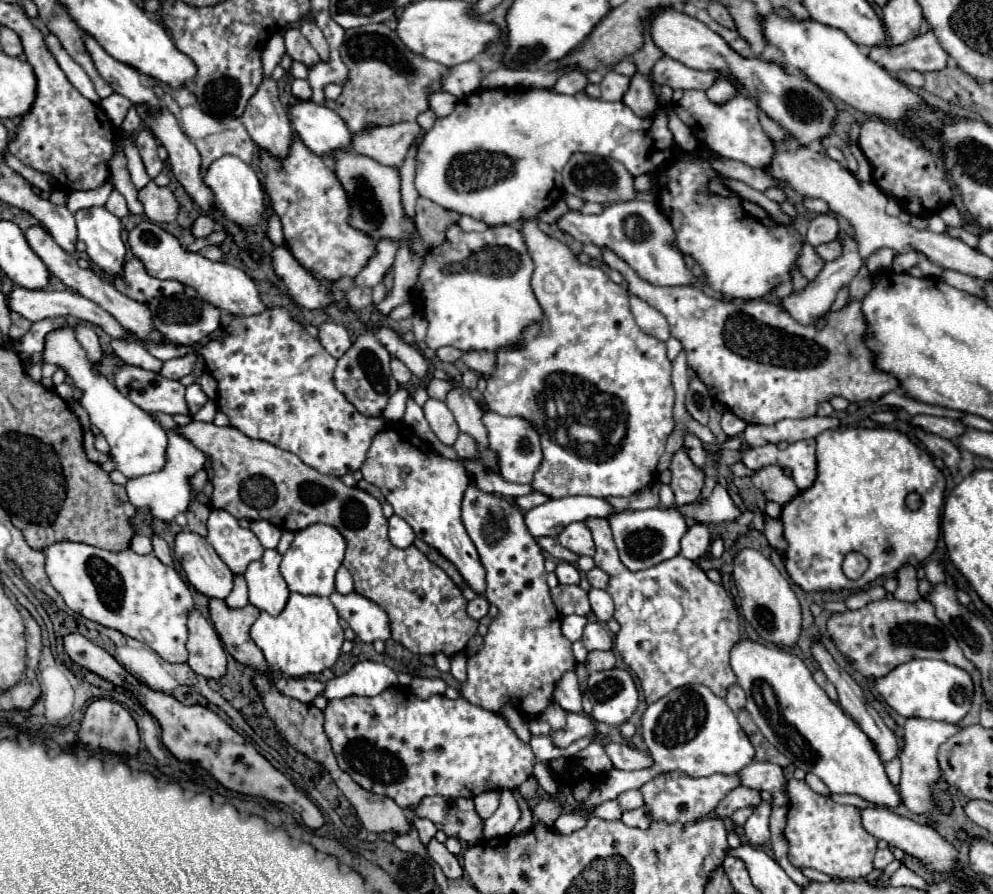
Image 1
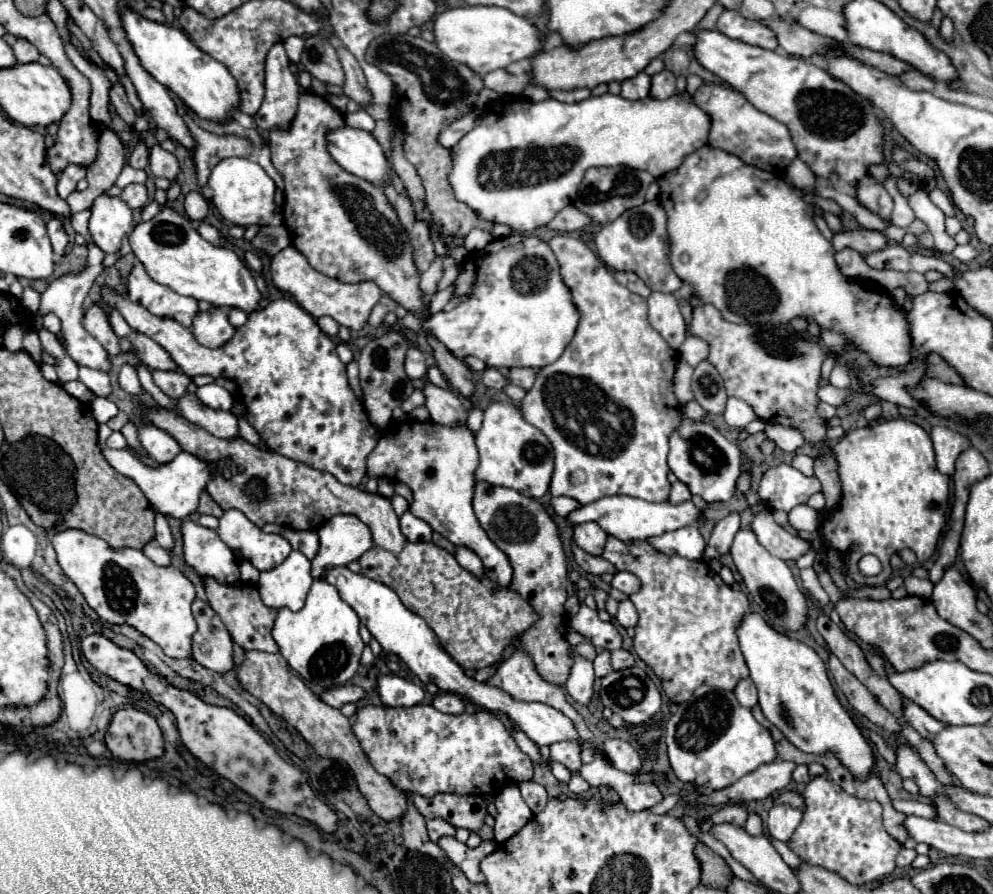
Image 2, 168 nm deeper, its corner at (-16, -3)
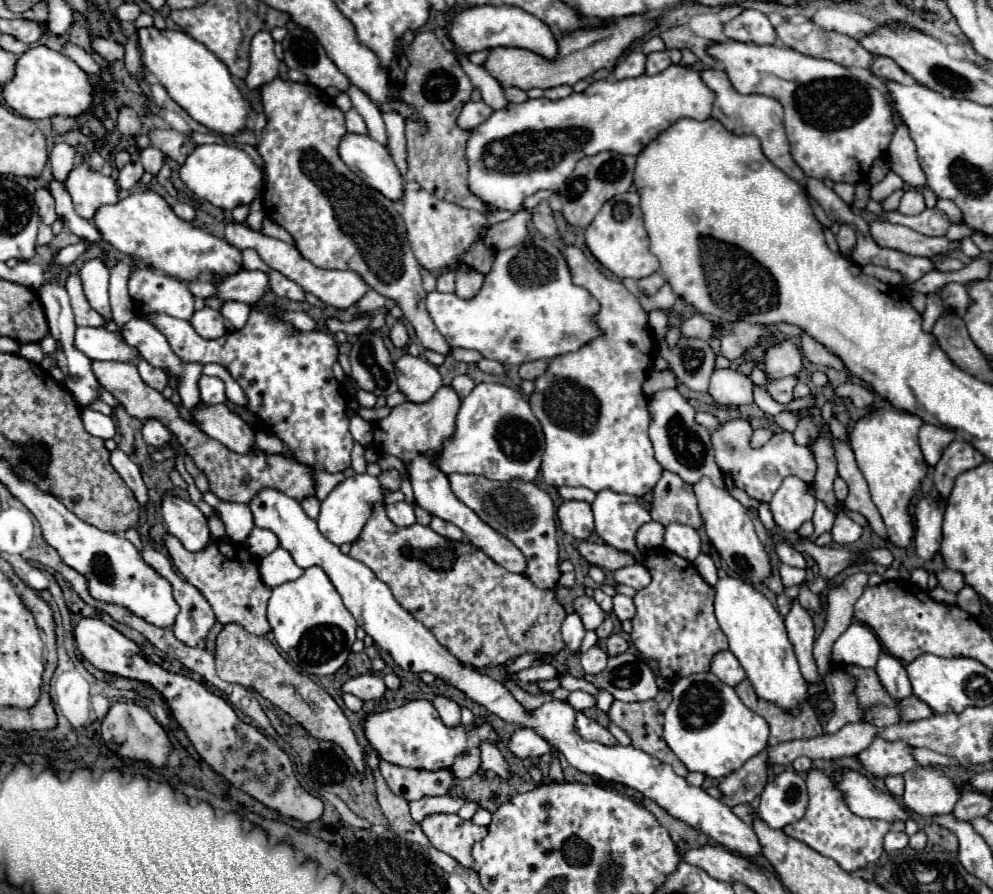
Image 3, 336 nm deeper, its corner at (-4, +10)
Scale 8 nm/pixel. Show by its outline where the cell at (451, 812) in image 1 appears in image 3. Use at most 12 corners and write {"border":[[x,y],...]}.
{"border":[[380,761],[392,793],[406,801],[454,789],[448,769],[432,773]]}

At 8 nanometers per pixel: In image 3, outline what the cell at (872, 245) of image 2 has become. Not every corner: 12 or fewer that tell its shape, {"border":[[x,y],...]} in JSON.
{"border":[[880,219],[870,235],[880,247],[932,257],[958,247]]}

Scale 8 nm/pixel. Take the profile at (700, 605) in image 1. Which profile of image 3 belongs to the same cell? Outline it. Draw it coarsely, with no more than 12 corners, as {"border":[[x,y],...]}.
{"border":[[662,547],[630,633],[668,683],[728,649],[714,587]]}

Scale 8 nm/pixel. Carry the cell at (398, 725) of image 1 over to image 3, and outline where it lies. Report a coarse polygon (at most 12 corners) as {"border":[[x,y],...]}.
{"border":[[412,699],[368,713],[364,735],[380,759],[406,769],[450,769],[482,741],[488,721],[448,727]]}

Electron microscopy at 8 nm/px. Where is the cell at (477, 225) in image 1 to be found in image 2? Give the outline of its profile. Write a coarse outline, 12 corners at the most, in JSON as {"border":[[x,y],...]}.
{"border":[[476,228],[466,236],[466,250],[482,250],[494,240],[492,232]]}

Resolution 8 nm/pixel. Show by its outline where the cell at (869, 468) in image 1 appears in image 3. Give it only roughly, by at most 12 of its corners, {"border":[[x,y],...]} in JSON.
{"border":[[860,417],[848,435],[890,541],[914,539],[908,507],[928,473],[922,419]]}

